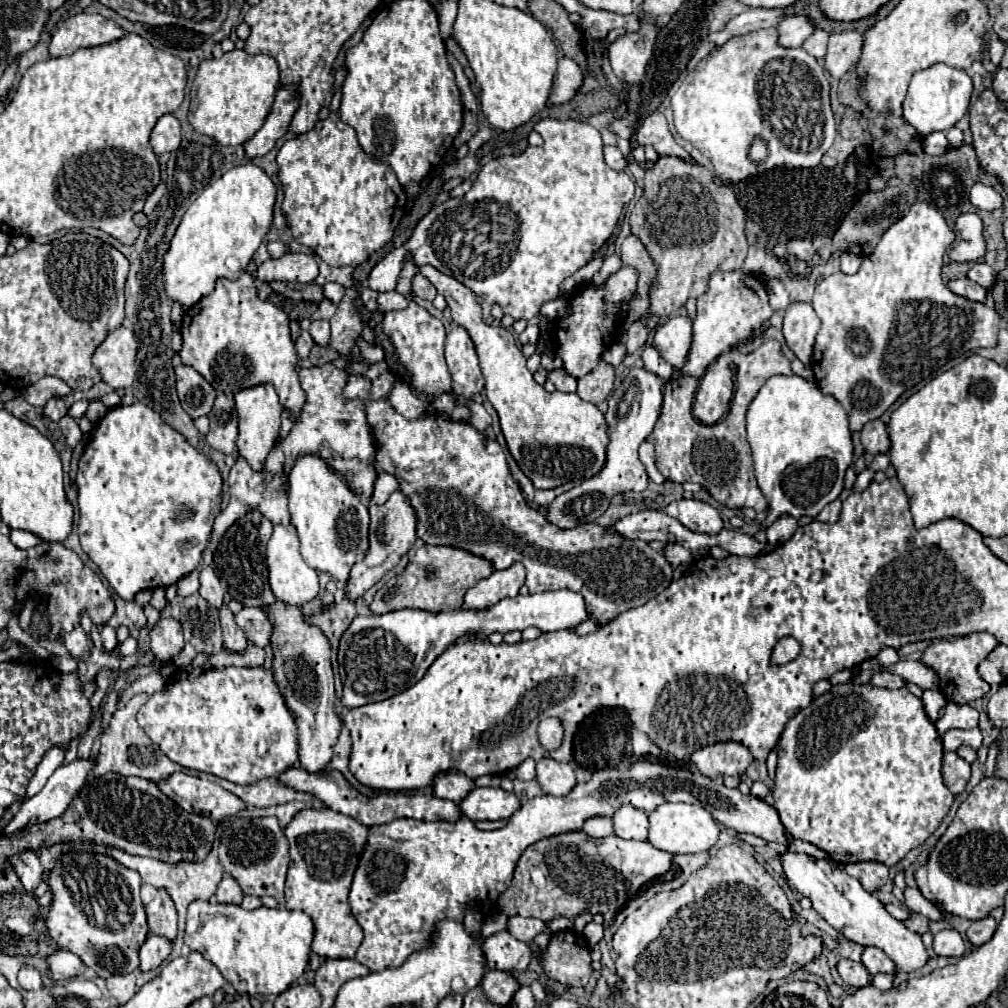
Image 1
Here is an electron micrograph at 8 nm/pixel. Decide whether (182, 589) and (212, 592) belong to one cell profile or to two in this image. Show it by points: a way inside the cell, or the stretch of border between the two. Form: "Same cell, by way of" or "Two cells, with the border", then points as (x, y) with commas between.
Two cells, with the border (198, 593), (200, 588), (200, 582), (198, 577), (202, 569)

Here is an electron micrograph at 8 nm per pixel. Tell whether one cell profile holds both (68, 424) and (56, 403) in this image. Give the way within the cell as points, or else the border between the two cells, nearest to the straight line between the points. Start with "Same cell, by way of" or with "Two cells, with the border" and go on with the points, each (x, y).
Two cells, with the border (59, 423), (59, 420), (61, 420), (63, 416), (68, 415)

